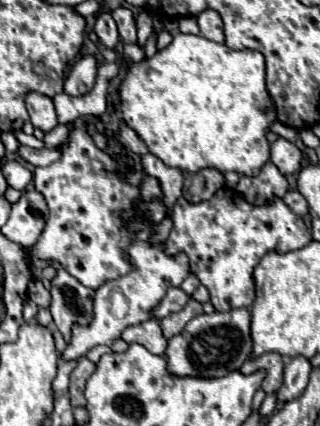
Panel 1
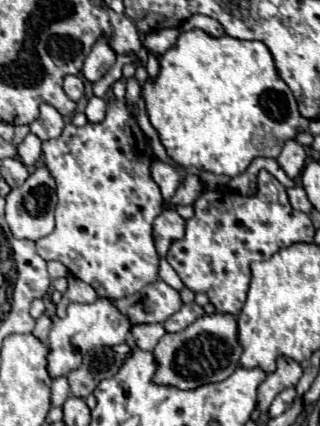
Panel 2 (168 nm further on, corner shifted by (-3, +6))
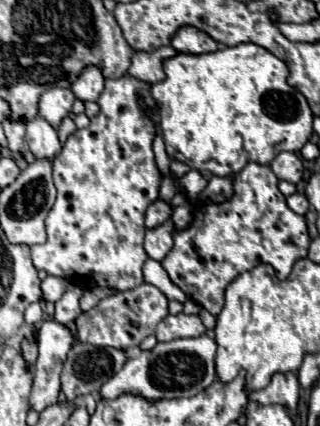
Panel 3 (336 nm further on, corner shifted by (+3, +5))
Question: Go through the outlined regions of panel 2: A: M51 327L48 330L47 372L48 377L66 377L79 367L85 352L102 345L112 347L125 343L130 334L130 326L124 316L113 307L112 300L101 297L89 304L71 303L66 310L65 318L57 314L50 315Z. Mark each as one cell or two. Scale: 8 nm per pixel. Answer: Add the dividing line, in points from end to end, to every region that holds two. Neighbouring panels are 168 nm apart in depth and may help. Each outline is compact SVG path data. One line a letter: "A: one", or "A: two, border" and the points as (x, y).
A: one

